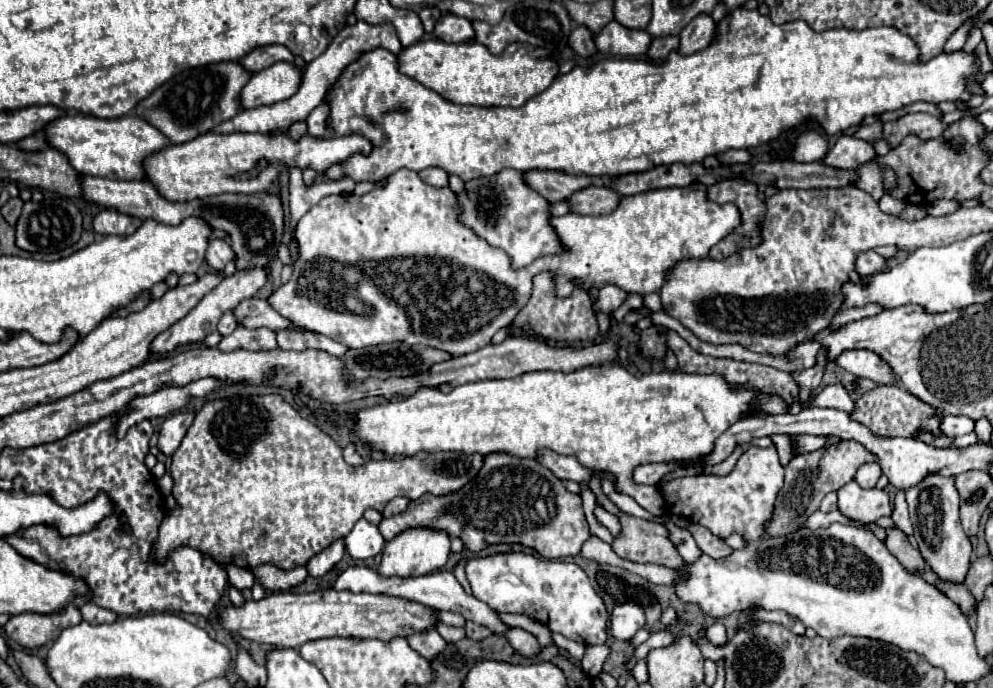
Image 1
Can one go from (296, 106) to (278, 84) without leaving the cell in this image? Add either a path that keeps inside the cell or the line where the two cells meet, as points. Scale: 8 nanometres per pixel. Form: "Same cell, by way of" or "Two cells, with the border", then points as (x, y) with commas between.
Two cells, with the border (242, 108), (254, 109), (255, 107), (273, 105), (273, 103), (290, 99), (301, 86), (303, 69)

